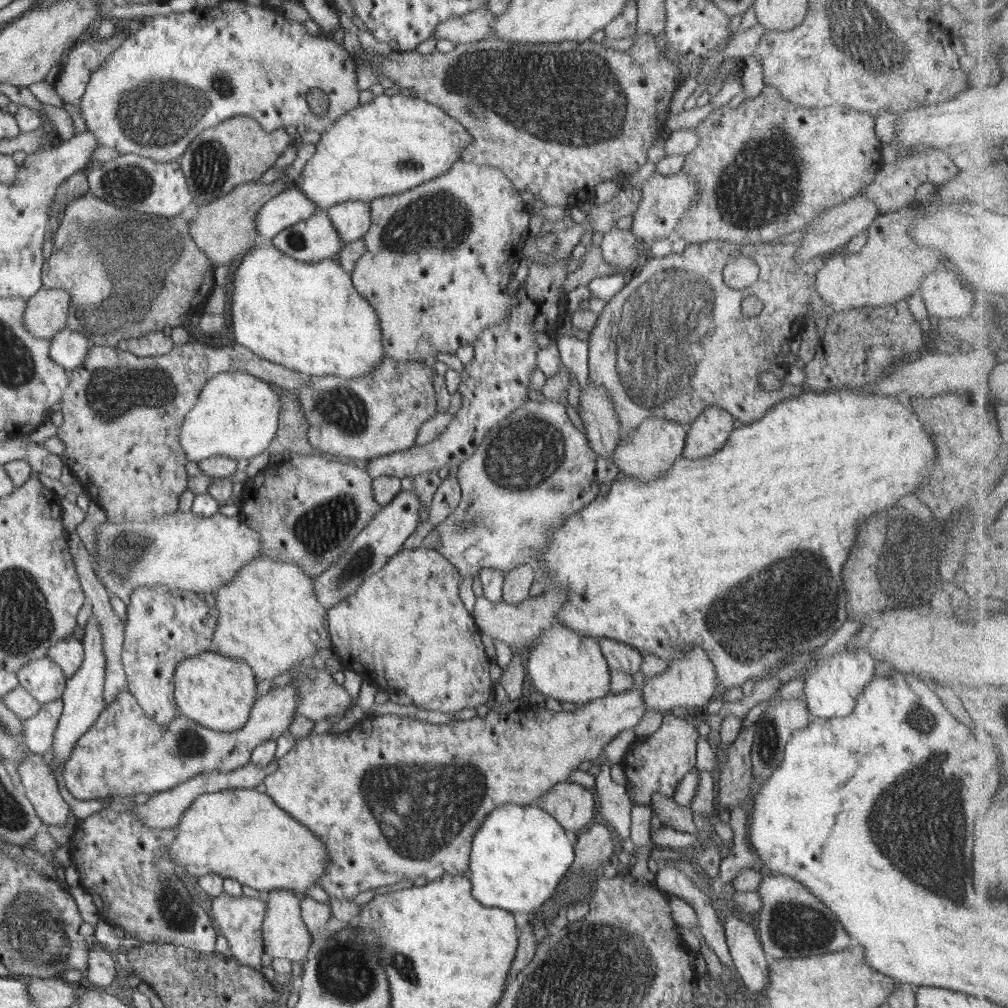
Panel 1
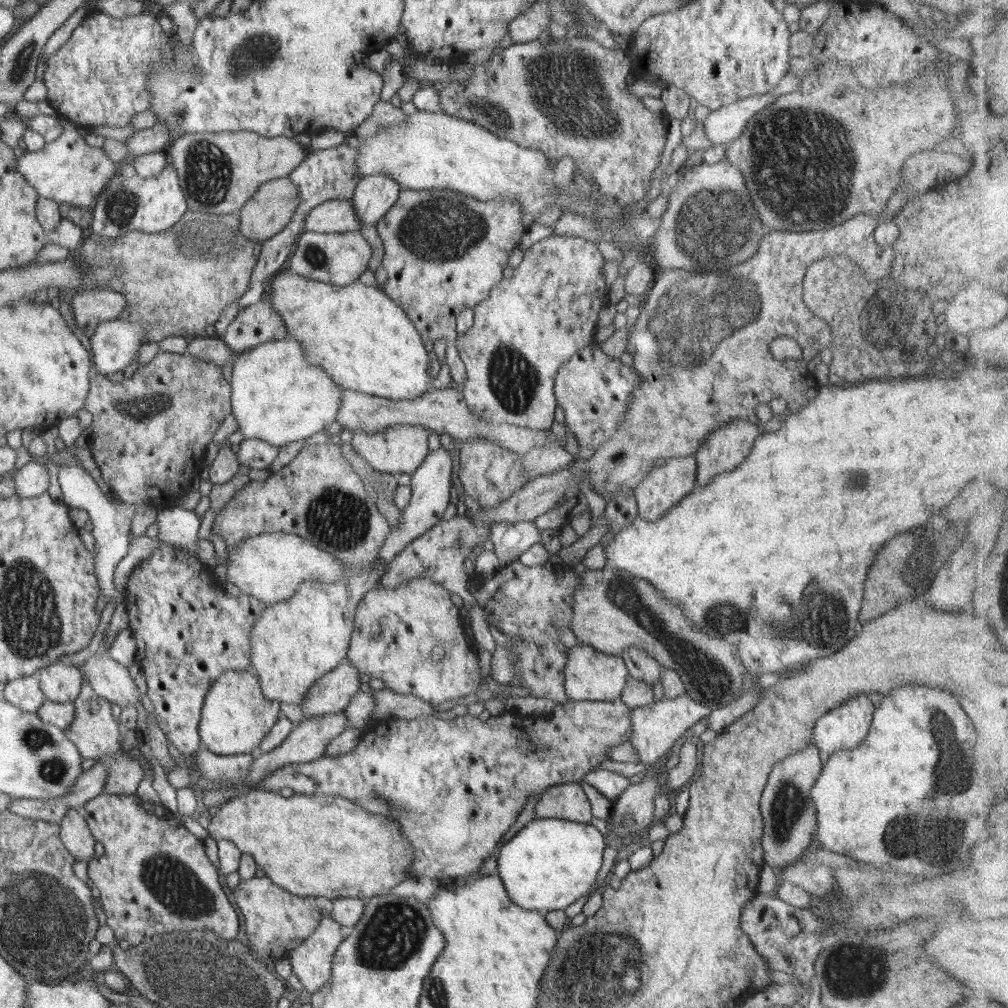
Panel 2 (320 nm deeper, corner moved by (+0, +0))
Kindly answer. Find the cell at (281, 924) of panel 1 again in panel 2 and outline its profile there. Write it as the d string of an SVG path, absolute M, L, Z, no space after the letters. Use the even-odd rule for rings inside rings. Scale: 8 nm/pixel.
M328 914L322 916L318 923L315 931L304 942L299 942L298 946L292 947L288 952L293 974L301 980L303 988L309 993L318 992L319 988L330 980L334 953L337 951L338 945L345 939L340 933L341 924L334 922Z

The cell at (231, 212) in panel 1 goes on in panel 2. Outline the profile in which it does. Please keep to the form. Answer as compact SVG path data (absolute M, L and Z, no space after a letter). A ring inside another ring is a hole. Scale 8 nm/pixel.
M290 177L269 180L260 186L239 211L239 232L250 241L263 242L282 232L295 215L300 193Z

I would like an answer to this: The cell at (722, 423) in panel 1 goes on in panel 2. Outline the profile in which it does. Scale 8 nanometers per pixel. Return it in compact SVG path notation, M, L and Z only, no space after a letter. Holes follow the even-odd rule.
M735 418L724 427L712 431L693 454L697 461L697 484L706 486L716 474L740 466L761 434L756 424L742 418Z

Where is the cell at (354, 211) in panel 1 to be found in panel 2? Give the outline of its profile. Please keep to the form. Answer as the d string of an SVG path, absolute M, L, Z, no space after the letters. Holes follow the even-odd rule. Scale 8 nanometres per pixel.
M380 173L360 179L351 201L362 228L376 226L398 200L401 189L391 176Z

